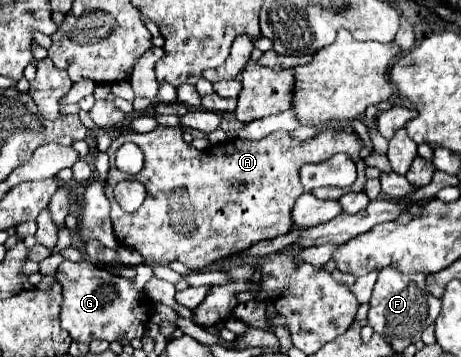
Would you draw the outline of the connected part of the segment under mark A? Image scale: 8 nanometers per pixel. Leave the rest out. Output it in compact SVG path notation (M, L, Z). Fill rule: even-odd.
M156 126L152 132L146 134L120 134L118 140L114 140L108 148L108 156L110 156L110 176L106 180L106 190L108 190L108 200L112 204L112 226L114 226L114 234L120 240L120 246L132 248L136 252L140 252L140 256L144 258L144 264L164 264L168 266L170 262L182 262L192 270L200 270L210 266L212 262L218 262L226 256L234 256L240 254L242 250L248 250L252 244L260 242L260 240L272 240L276 236L288 234L292 228L292 208L296 198L304 192L300 178L298 178L298 170L300 166L308 164L308 162L324 162L330 156L344 152L352 158L352 162L358 168L358 178L350 188L316 188L312 190L312 194L316 198L322 200L338 200L340 196L348 194L348 192L362 192L364 190L364 168L366 164L360 160L358 152L360 152L360 138L352 132L332 132L326 130L306 142L298 142L294 138L290 138L288 132L272 132L262 140L224 140L220 144L208 146L206 150L196 150L192 144L186 144L182 138L182 126ZM124 142L134 142L142 152L144 152L144 168L138 174L124 174L114 166L114 152L124 144ZM122 180L138 180L148 188L148 196L142 204L142 208L136 214L126 214L122 212L120 206L116 206L114 196L112 196L112 188L122 182ZM240 184L246 186L244 192L240 192Z

